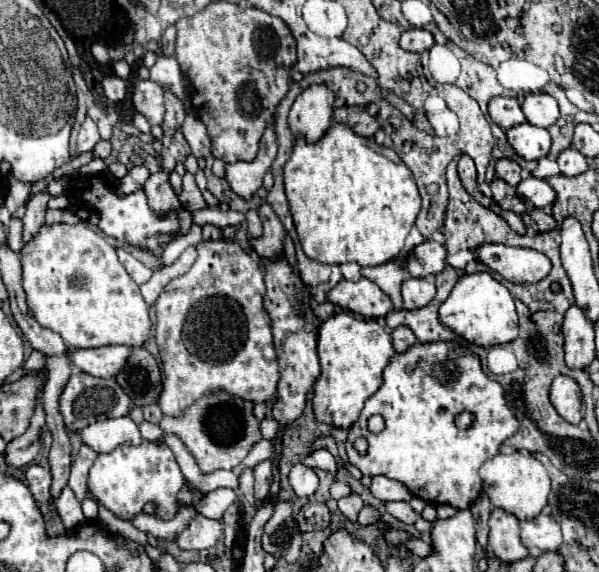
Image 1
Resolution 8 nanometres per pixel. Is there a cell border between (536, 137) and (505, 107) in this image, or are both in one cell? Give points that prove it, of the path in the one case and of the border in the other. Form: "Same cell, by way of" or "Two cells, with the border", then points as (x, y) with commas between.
Two cells, with the border (506, 131), (509, 130), (509, 128), (512, 128), (513, 126), (518, 126), (519, 124), (523, 124), (523, 122), (526, 121)

